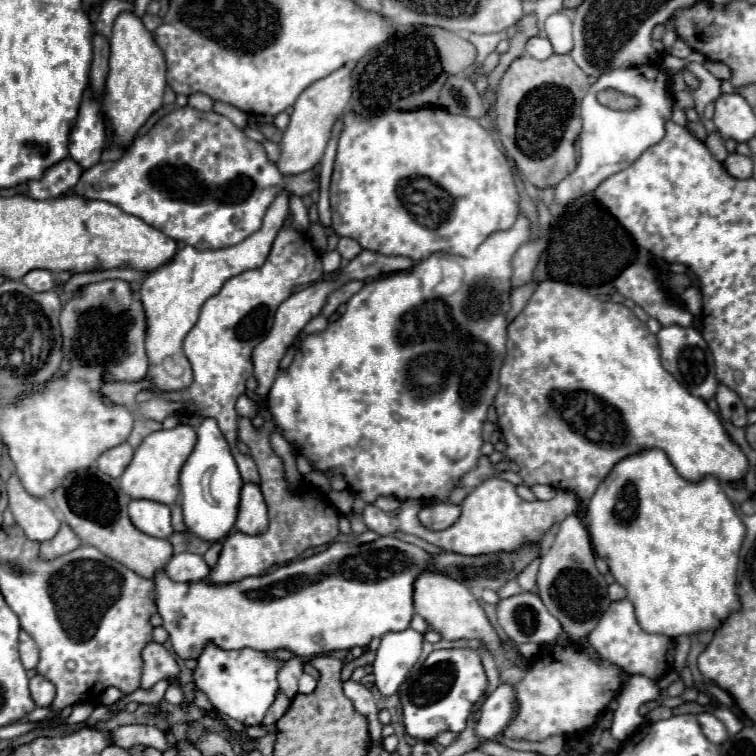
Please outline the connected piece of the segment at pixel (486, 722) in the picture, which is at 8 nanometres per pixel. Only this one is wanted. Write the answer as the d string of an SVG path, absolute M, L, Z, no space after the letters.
M498 685L480 707L480 719L474 725L474 733L482 739L494 739L508 725L512 717L512 685Z

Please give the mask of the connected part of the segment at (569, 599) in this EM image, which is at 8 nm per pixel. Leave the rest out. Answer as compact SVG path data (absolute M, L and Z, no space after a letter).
M568 515L560 523L560 531L552 547L540 559L538 571L538 595L548 607L548 611L562 623L564 631L574 639L586 645L582 637L586 637L608 609L610 599L606 593L606 581L594 567L594 551L590 543L590 535L586 525L576 517Z

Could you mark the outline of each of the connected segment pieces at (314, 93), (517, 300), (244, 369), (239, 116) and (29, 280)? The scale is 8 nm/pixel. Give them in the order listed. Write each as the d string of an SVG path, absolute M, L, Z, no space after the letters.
M346 67L330 73L328 77L312 83L302 91L302 95L294 103L294 111L290 115L290 125L286 127L282 141L280 141L280 161L278 171L282 175L298 175L308 169L314 169L326 149L326 143L330 139L330 129L338 117L342 117L348 99L352 95L352 83L350 83L350 71Z
M528 283L528 285L524 285L524 287L516 287L516 289L510 293L510 311L508 311L508 315L506 315L506 321L508 321L508 323L510 323L512 319L516 319L516 315L524 309L524 305L528 303L530 295L534 293L534 289L536 289L536 285L534 285L534 283Z
M290 221L280 229L272 251L266 263L258 269L244 271L232 279L228 279L222 291L210 297L200 311L198 323L184 339L184 353L192 365L194 381L190 387L180 391L158 391L158 389L144 389L136 395L138 401L150 401L154 397L166 401L184 401L188 403L188 411L200 417L212 417L218 421L220 431L224 433L232 455L238 463L240 475L244 481L258 483L258 469L256 463L240 455L238 451L238 435L236 435L236 399L246 391L246 379L254 373L252 367L252 349L268 335L274 323L276 307L284 299L292 295L296 285L308 285L308 281L318 281L322 277L322 263L316 251L310 245L310 239L292 229Z
M216 101L216 103L214 103L214 111L220 113L220 115L224 115L224 117L228 117L228 119L230 119L236 127L240 127L240 129L244 129L244 127L248 125L248 113L240 111L240 109L232 107L232 105L226 105L226 103Z
M34 269L24 275L22 279L32 291L50 291L54 289L54 275L44 269Z

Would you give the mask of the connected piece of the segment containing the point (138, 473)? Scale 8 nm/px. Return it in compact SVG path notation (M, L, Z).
M178 425L170 431L154 431L144 441L140 447L134 451L134 457L130 465L124 469L120 475L120 487L130 499L150 499L158 501L164 505L172 505L178 499L180 487L178 487L178 473L188 455L192 453L196 443L196 431L190 425Z

